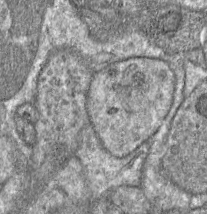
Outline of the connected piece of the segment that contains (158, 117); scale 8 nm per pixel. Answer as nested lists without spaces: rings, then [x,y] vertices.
[[[132,57],[94,72],[87,95],[90,124],[103,147],[115,157],[125,157],[149,141],[167,116],[175,90],[175,74],[166,61]]]

